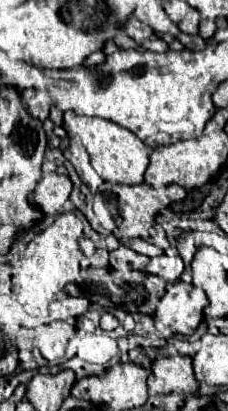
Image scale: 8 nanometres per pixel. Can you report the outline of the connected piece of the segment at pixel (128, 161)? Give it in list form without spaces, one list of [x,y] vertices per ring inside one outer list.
[[[65,112],[65,126],[69,126],[69,132],[85,146],[91,166],[99,172],[99,176],[105,182],[111,184],[141,184],[143,172],[149,164],[149,152],[147,146],[127,128],[93,116],[77,116],[73,112]]]

